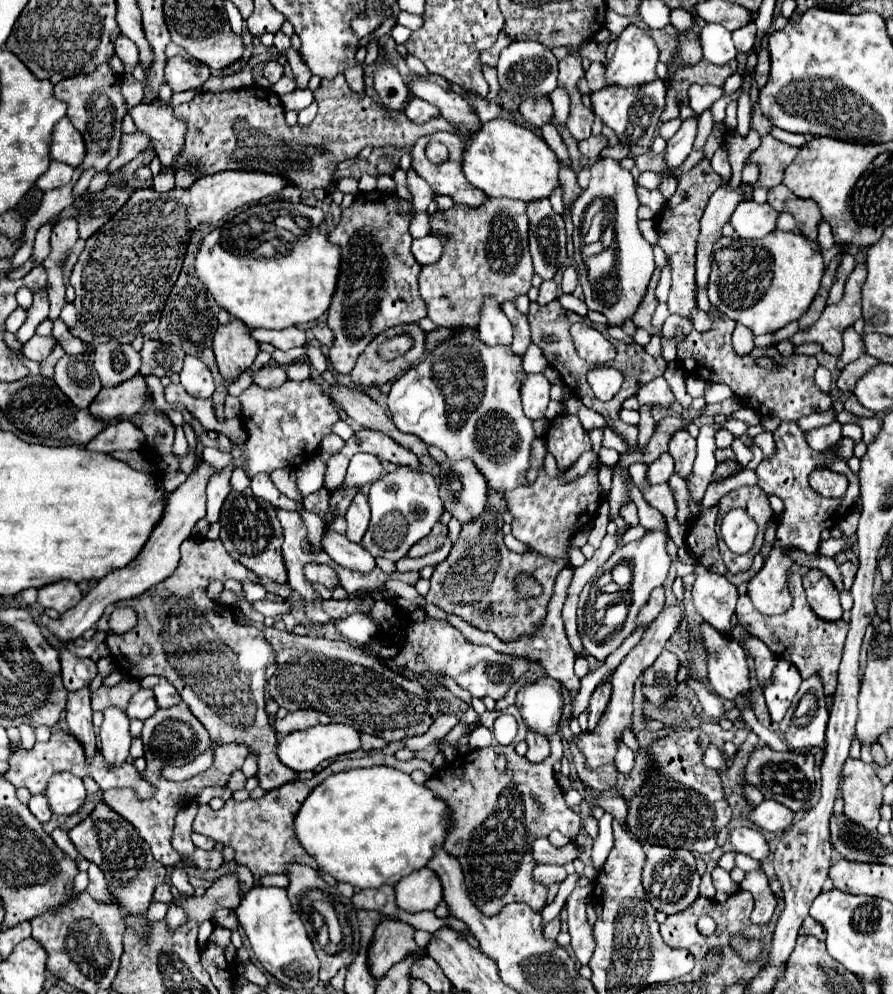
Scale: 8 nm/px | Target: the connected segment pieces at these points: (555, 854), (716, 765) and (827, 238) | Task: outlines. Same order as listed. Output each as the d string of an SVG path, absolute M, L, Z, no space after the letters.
M539 838L533 844L533 856L537 864L567 864L567 862L573 862L579 854L581 854L581 848L575 844L553 848L547 838Z
M709 744L707 750L705 750L705 758L703 762L713 768L713 770L725 770L727 764L725 764L725 754L715 746L715 744Z
M821 221L818 226L817 242L821 248L830 249L834 244L834 237L831 226L825 221Z

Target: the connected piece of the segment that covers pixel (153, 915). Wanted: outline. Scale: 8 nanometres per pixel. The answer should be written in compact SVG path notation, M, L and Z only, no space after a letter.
M151 902L151 908L147 908L147 918L151 920L151 922L155 922L155 920L163 920L165 918L165 914L167 914L167 904L161 904L161 902Z

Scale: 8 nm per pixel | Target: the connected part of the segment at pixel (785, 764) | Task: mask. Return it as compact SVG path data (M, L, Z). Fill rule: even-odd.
M763 746L763 748L755 748L749 754L747 766L745 766L745 780L749 780L749 784L753 784L757 790L761 790L761 794L767 800L775 800L783 806L787 806L793 812L803 810L813 792L815 792L815 776L813 776L813 768L815 768L815 758L813 754L797 754L791 750L785 752L773 752L771 748Z

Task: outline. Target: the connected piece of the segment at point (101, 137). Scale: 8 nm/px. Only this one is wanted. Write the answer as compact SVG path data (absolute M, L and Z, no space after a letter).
M101 64L101 68L97 68L97 72L91 72L89 76L73 76L55 84L55 98L69 104L67 118L83 134L87 156L81 166L85 170L95 168L97 172L103 172L107 164L117 156L119 140L123 136L121 120L127 114L127 104L121 96L121 78L111 70L109 64Z

